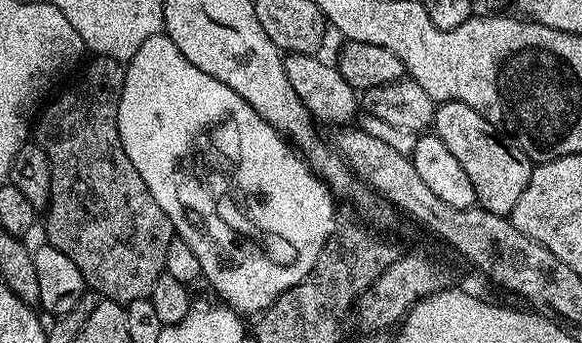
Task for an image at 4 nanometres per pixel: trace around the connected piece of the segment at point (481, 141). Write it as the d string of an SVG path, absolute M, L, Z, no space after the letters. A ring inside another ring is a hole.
M440 103L435 108L433 133L449 148L449 153L457 157L461 169L473 184L473 193L478 206L489 213L510 216L513 205L525 193L525 185L529 185L532 161L518 145L498 131L477 109L469 109L464 103Z

